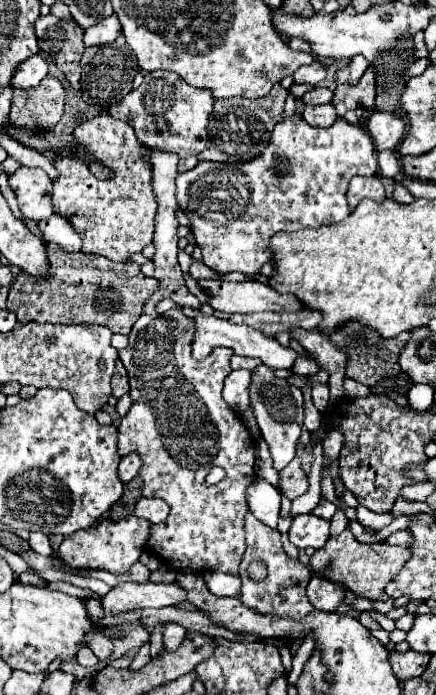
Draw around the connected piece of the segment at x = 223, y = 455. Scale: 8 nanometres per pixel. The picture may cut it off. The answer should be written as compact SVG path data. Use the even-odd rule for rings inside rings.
M144 147L150 167L152 167L152 191L158 201L156 211L156 231L154 231L154 277L160 281L158 291L146 301L142 317L134 323L128 339L128 347L120 351L120 361L124 363L130 379L130 397L132 407L122 417L122 423L118 427L120 439L118 449L122 455L128 455L132 451L138 451L142 457L142 469L140 477L144 481L144 497L160 497L170 505L170 515L166 521L152 525L152 535L148 541L148 549L170 563L172 569L190 569L194 573L206 573L206 571L222 571L228 575L238 575L238 567L244 555L244 515L248 513L246 503L246 489L256 479L256 451L252 445L252 437L244 425L244 421L236 415L236 411L222 399L224 389L224 377L232 371L230 357L234 355L226 347L214 349L208 357L196 361L192 357L192 343L196 333L194 319L186 317L182 313L182 307L200 309L200 301L196 295L192 295L184 283L182 269L178 263L178 201L176 201L176 185L174 179L178 175L176 167L180 157L170 151L150 149ZM162 299L172 299L178 309L168 311L166 315L158 315L156 305ZM218 465L226 471L226 477L220 481L220 485L204 485L204 479L208 471Z

